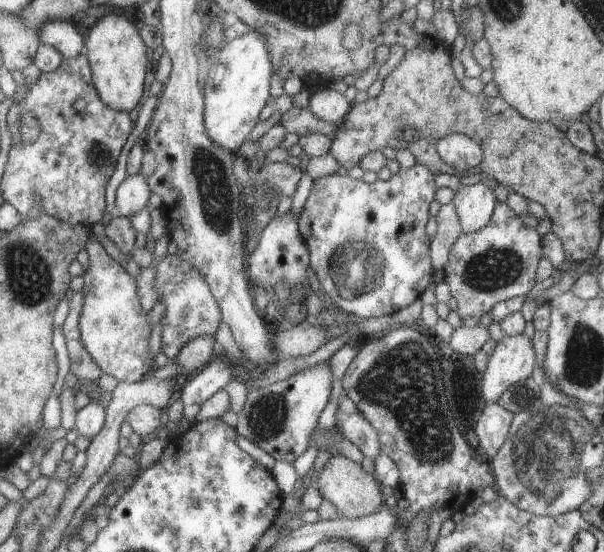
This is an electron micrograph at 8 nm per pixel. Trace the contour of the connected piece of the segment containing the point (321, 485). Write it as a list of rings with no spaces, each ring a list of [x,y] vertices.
[[[333,455],[315,478],[314,486],[325,501],[333,503],[339,516],[356,519],[376,513],[385,507],[386,496],[381,492],[382,486],[373,475],[363,470],[361,463],[352,461],[344,455]]]

